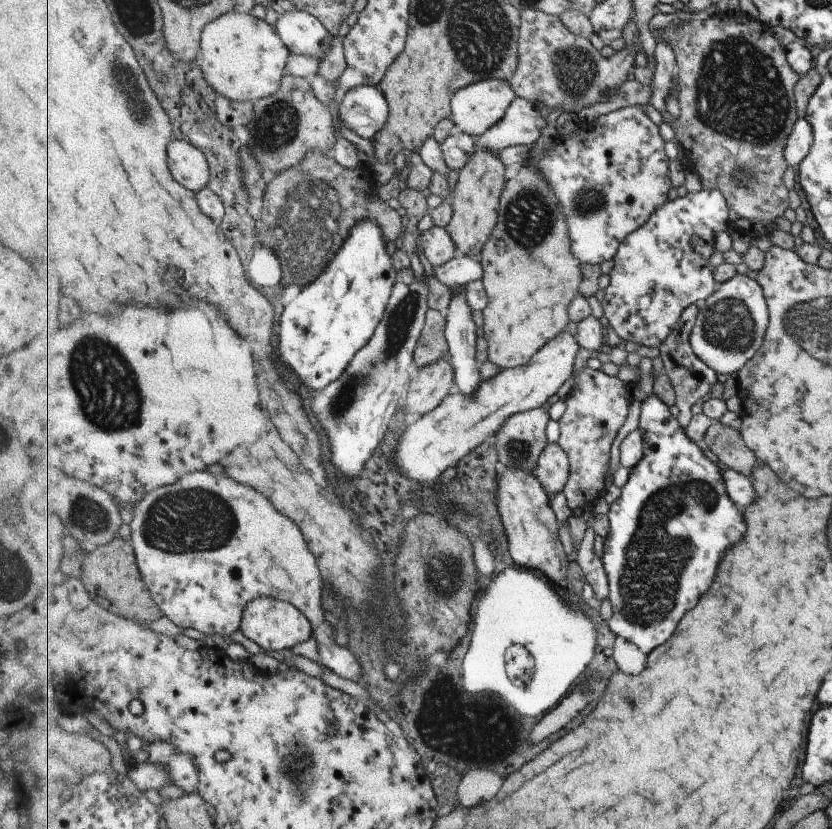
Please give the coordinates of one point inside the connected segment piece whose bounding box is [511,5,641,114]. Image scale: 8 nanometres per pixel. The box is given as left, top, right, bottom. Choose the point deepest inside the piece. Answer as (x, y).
(559, 69)

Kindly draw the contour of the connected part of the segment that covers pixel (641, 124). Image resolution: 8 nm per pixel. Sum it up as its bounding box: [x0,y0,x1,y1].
[540,105,673,265]

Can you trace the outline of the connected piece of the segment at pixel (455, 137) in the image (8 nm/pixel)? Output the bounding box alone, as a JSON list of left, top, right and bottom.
[442,130,476,170]

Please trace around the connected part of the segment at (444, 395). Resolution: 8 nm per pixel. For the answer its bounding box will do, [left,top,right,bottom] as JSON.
[405,357,456,416]

